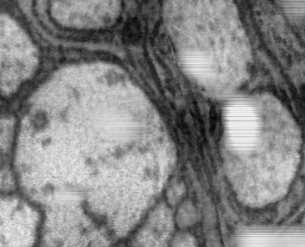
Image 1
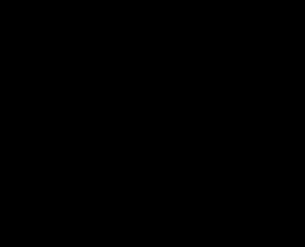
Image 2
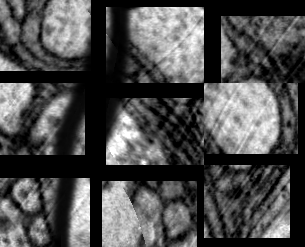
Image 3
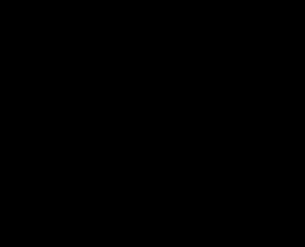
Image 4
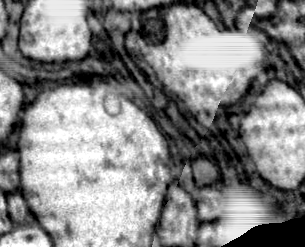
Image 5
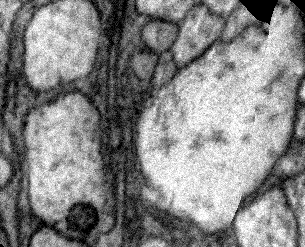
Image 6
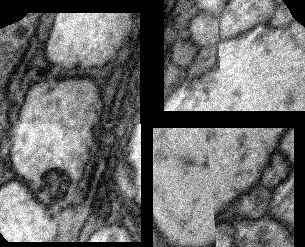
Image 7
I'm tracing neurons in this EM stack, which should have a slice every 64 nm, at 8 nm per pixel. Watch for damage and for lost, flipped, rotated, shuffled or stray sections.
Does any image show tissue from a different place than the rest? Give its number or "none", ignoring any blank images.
none

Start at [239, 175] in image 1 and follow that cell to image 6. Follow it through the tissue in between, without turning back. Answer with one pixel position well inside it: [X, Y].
[61, 41]

